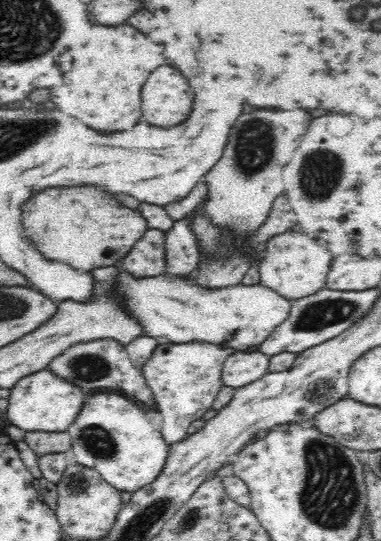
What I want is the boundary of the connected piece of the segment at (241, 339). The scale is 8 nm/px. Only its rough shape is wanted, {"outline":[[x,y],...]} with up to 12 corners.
{"outline":[[120,269],[146,336],[256,351],[290,313],[262,284]]}

